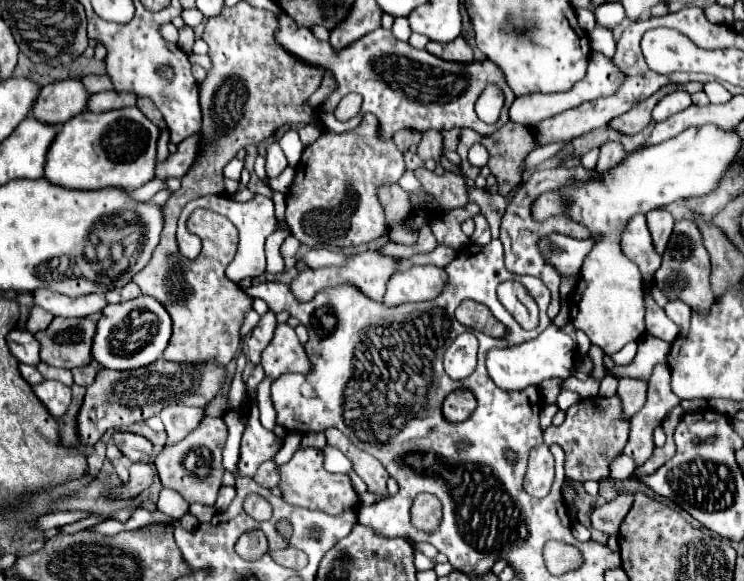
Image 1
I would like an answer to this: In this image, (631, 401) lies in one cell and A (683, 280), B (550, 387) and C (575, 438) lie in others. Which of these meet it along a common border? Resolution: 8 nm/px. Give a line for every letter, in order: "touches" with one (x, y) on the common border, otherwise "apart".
A: apart
B: apart
C: touches (622, 406)

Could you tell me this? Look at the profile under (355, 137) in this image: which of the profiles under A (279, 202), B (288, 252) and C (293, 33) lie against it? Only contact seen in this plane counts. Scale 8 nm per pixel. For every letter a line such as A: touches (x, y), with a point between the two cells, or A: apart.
A: touches (286, 207)
B: touches (296, 239)
C: touches (359, 123)

